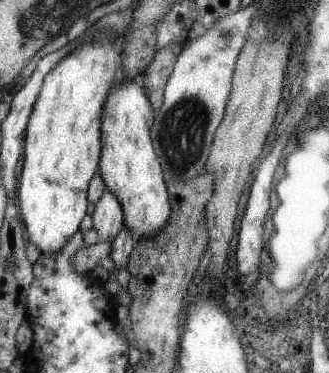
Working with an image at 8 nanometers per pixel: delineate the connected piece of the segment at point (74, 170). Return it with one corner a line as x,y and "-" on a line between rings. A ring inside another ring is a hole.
99,33
93,43
85,43
75,49
73,55
65,55
43,81
42,91
31,112
24,137
25,156
17,199
19,207
22,208
27,235
43,255
57,255
69,243
71,235
74,235
81,225
81,219
87,215
87,187
99,167
99,151
102,151
99,125
107,95
111,93
111,87
115,87
116,59
119,55
122,53
117,48
113,33

